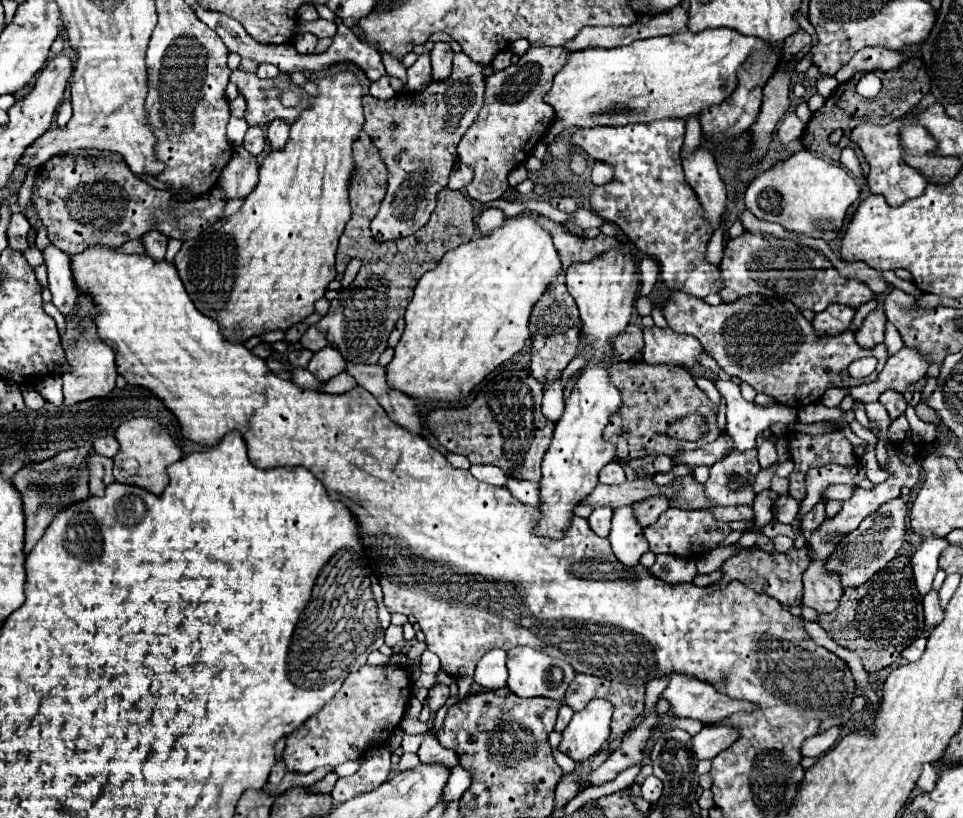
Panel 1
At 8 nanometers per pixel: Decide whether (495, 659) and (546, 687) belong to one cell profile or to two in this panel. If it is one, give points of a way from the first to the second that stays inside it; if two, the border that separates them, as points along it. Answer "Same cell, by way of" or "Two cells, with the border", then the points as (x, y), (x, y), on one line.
Two cells, with the border (506, 687), (508, 679), (508, 669), (506, 666), (507, 653)

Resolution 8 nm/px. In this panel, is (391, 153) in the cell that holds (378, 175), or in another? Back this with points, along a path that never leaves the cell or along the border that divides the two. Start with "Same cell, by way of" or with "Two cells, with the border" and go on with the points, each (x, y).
Two cells, with the border (363, 131), (370, 136), (372, 142), (378, 147), (383, 163), (386, 163), (388, 169), (386, 197), (382, 200), (378, 214), (372, 220), (371, 229)

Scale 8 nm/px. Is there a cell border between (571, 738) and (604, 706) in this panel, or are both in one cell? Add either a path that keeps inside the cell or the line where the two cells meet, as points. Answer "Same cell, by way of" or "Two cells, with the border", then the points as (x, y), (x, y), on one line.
Same cell, by way of (584, 723)

